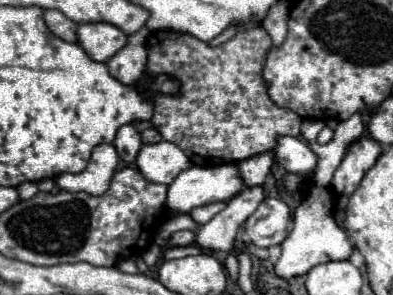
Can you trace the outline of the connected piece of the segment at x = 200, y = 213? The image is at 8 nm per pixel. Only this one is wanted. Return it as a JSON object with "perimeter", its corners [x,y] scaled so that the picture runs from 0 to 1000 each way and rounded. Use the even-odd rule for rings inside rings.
{"perimeter":[[[547,685],[547,692],[527,692],[527,698],[517,698],[517,705],[496,705],[496,712],[486,712],[481,725],[496,739],[501,759],[522,759],[522,753],[532,753],[552,719],[562,719],[573,698],[578,698],[573,685]]]}

